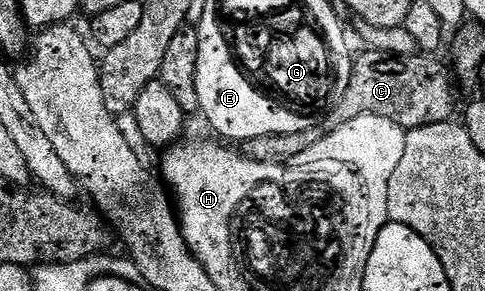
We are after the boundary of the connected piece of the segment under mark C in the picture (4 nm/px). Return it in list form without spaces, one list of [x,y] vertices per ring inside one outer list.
[[[362,51],[354,57],[348,87],[340,93],[342,98],[339,101],[337,98],[325,116],[318,119],[323,121],[315,120],[304,131],[292,131],[288,135],[260,135],[249,141],[248,155],[260,163],[286,164],[289,160],[297,160],[303,151],[308,151],[308,147],[320,143],[320,139],[328,139],[328,135],[344,127],[344,123],[360,119],[360,115],[380,115],[384,119],[392,119],[392,123],[407,131],[451,120],[455,116],[455,82],[451,70],[447,66],[445,69],[438,59],[434,55],[397,57],[391,53]]]

